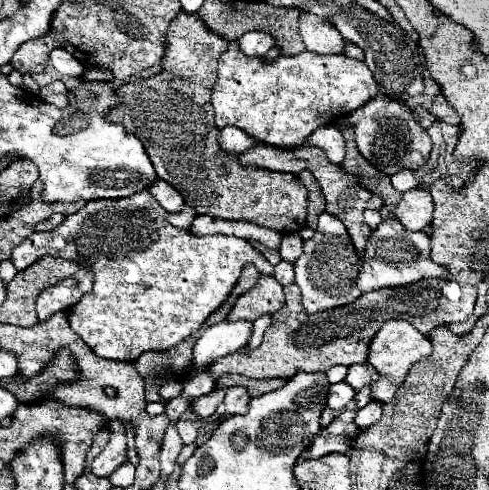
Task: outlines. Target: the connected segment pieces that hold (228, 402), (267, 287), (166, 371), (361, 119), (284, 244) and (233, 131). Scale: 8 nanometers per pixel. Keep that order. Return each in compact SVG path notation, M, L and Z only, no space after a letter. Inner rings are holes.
M229 387L225 395L225 409L229 415L243 415L247 413L247 403L249 403L249 393L243 387Z
M261 275L257 285L243 293L227 315L227 321L253 321L265 313L275 313L283 305L283 287L273 275Z
M191 335L185 341L181 341L181 345L173 345L167 351L143 353L139 359L133 361L137 373L141 373L141 377L145 377L147 401L167 403L159 395L159 387L171 377L187 377L187 371L191 367L193 341L197 341L197 337Z
M377 95L369 99L363 107L343 117L341 125L353 127L359 153L385 175L395 175L401 169L417 171L425 165L431 153L431 139L427 131L413 119L411 109L399 99Z
M287 233L283 235L283 241L281 241L281 247L279 247L279 253L281 253L281 259L287 261L287 263L295 263L301 253L303 253L303 241L297 233Z
M225 127L225 129L221 129L221 141L219 143L229 153L243 153L245 149L251 149L253 145L257 145L259 141L255 141L253 137L247 137L237 127Z

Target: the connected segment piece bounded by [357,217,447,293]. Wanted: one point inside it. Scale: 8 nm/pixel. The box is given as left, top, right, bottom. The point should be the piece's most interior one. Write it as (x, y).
(393, 256)

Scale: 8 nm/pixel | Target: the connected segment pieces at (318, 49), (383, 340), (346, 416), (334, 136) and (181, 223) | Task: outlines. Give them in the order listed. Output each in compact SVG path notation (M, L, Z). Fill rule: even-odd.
M301 13L299 31L305 41L305 47L315 53L341 53L345 45L345 39L337 35L337 29L317 15Z
M397 319L397 321L387 321L379 331L377 331L377 335L371 339L371 343L369 343L369 363L377 369L377 373L379 373L379 381L375 381L373 385L371 385L371 395L373 395L373 399L375 401L379 401L379 403L387 403L387 401L391 401L393 399L393 395L395 395L395 391L397 391L397 387L401 385L401 381L405 381L405 377L407 377L407 373L409 373L409 367L415 363L415 361L419 361L419 359L423 359L423 357L427 357L429 353L431 353L431 341L423 335L423 333L419 333L413 325L409 325L409 321L401 321L401 319Z
M345 409L341 415L337 415L327 427L323 427L317 437L313 439L311 447L307 449L309 459L319 459L329 453L347 453L359 435L359 427L353 423L355 411Z
M335 125L319 127L305 143L321 147L327 153L331 163L341 163L345 157L345 139Z
M185 205L185 209L181 209L179 213L175 213L175 227L187 231L191 227L193 219L195 219L195 209L189 207L189 205Z

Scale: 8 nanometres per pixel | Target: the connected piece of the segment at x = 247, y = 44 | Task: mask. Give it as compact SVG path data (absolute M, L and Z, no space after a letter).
M249 31L239 39L239 45L245 55L263 57L275 45L275 39L265 31Z

